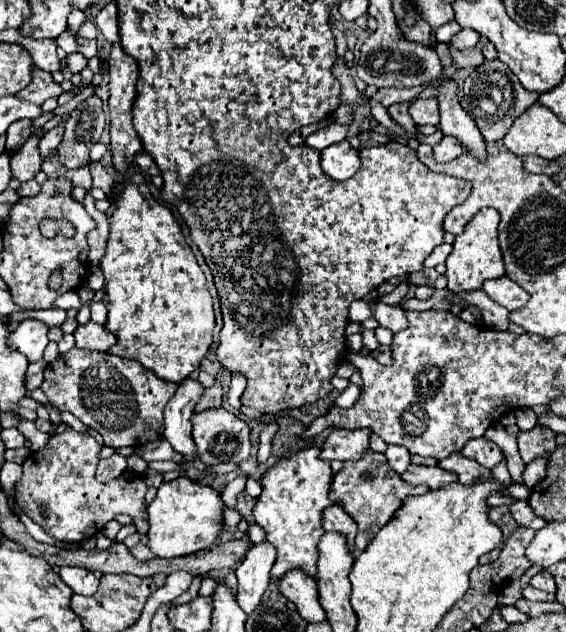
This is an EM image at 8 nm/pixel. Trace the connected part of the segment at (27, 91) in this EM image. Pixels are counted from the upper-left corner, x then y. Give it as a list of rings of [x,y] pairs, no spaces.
[[[39,67],[33,69],[33,79],[31,83],[17,95],[19,99],[25,99],[25,101],[31,101],[35,105],[41,105],[45,99],[49,97],[59,97],[63,93],[61,85],[53,81],[51,73],[45,73],[41,71]]]

